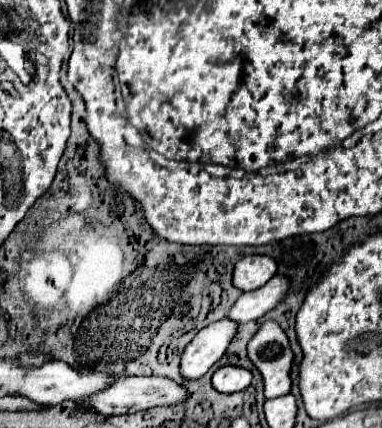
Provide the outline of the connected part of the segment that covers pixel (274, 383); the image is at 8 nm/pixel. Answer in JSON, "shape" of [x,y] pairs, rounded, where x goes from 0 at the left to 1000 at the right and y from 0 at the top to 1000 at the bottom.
{"shape":[[[691,750],[649,801],[649,834],[691,881],[691,923],[717,932],[759,918],[770,825],[759,797],[723,750]]]}

